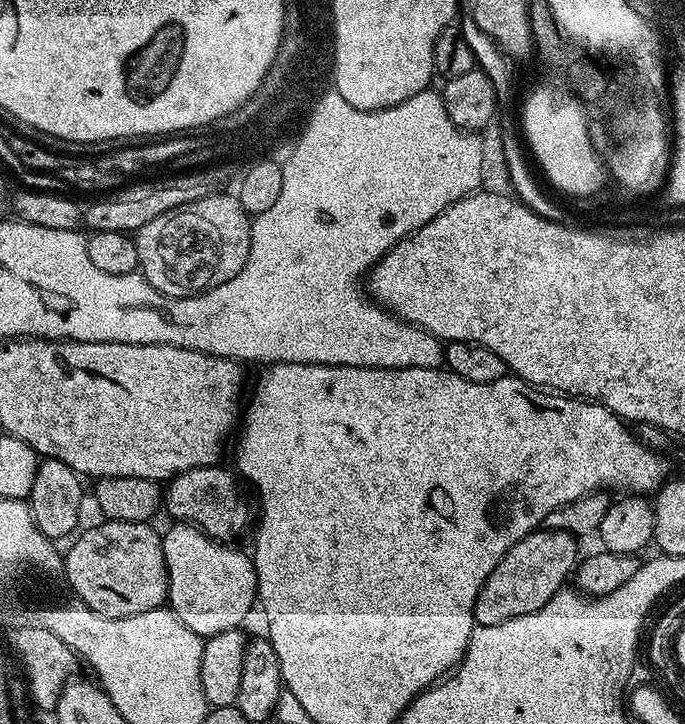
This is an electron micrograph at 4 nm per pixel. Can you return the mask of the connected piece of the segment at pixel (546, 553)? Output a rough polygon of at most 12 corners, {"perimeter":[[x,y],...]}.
{"perimeter":[[537,530],[476,597],[489,621],[533,612],[578,563],[568,532]]}

